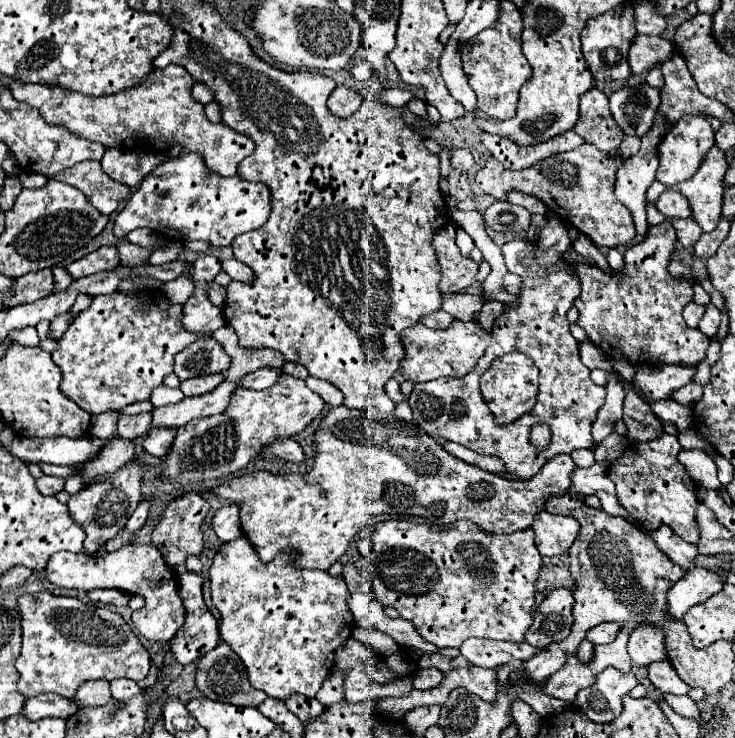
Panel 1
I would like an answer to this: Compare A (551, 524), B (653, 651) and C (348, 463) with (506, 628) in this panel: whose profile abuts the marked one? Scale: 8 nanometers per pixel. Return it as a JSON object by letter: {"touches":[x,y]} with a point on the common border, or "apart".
{"A":{"touches":[534,541]},"B":"apart","C":{"touches":[495,533]}}

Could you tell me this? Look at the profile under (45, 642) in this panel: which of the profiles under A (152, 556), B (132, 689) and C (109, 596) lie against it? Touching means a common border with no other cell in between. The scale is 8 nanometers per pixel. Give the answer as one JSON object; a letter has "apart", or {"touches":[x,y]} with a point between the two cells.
{"A":{"touches":[136,632]},"B":{"touches":[125,678]},"C":{"touches":[104,604]}}

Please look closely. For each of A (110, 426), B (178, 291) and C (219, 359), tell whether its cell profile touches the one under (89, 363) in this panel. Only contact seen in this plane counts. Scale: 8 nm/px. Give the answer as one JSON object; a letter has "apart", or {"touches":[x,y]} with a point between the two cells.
{"A":{"touches":[106,412]},"B":{"touches":[168,298]},"C":{"touches":[184,349]}}

